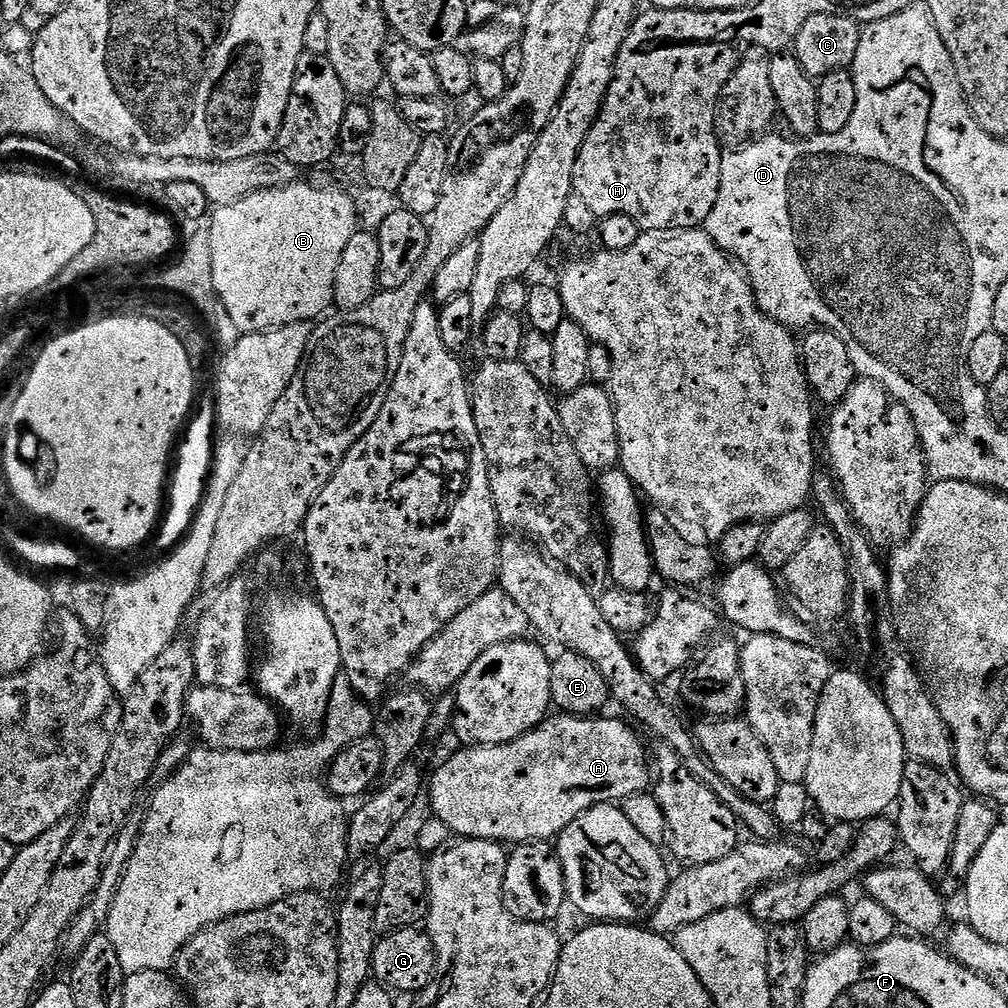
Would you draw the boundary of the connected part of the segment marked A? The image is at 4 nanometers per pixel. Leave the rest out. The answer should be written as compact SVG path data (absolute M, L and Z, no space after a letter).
M552 714L545 719L543 724L533 728L524 736L510 741L509 744L486 744L483 746L464 746L456 752L432 776L432 808L431 810L442 822L446 824L457 837L471 838L473 840L494 840L507 842L509 845L527 844L530 840L547 840L559 837L560 833L574 822L586 810L595 804L605 802L624 802L627 796L643 793L644 787L650 784L650 756L644 753L644 744L640 736L631 728L631 723L623 724L620 720L596 720L600 718L585 718L582 716L569 716L567 714Z

